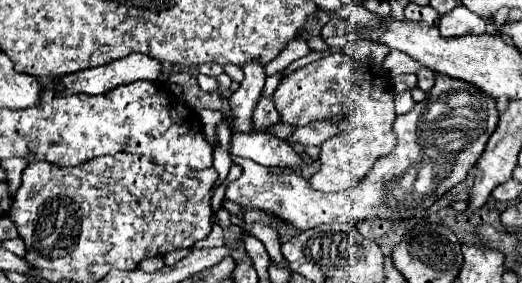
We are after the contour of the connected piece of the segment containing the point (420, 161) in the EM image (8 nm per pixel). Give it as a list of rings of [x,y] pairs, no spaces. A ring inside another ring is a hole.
[[[436,74],[436,84],[434,88],[426,94],[426,98],[416,104],[408,114],[402,114],[394,122],[394,134],[396,134],[396,148],[380,158],[374,168],[368,172],[368,176],[350,190],[342,192],[320,192],[310,186],[306,178],[300,174],[286,170],[286,168],[266,168],[260,166],[252,160],[238,158],[234,156],[232,160],[242,166],[242,174],[238,180],[230,182],[226,188],[226,198],[240,204],[244,210],[258,210],[270,216],[276,216],[282,220],[286,226],[294,230],[308,230],[324,222],[344,222],[344,224],[358,224],[370,218],[380,218],[380,220],[390,220],[390,222],[400,222],[404,218],[420,216],[424,210],[428,210],[440,196],[444,196],[452,186],[460,184],[468,170],[476,164],[480,154],[484,152],[484,146],[488,138],[492,136],[494,128],[498,124],[498,110],[496,110],[496,100],[488,98],[482,90],[476,90],[476,86],[468,82],[460,82],[448,76]]]

